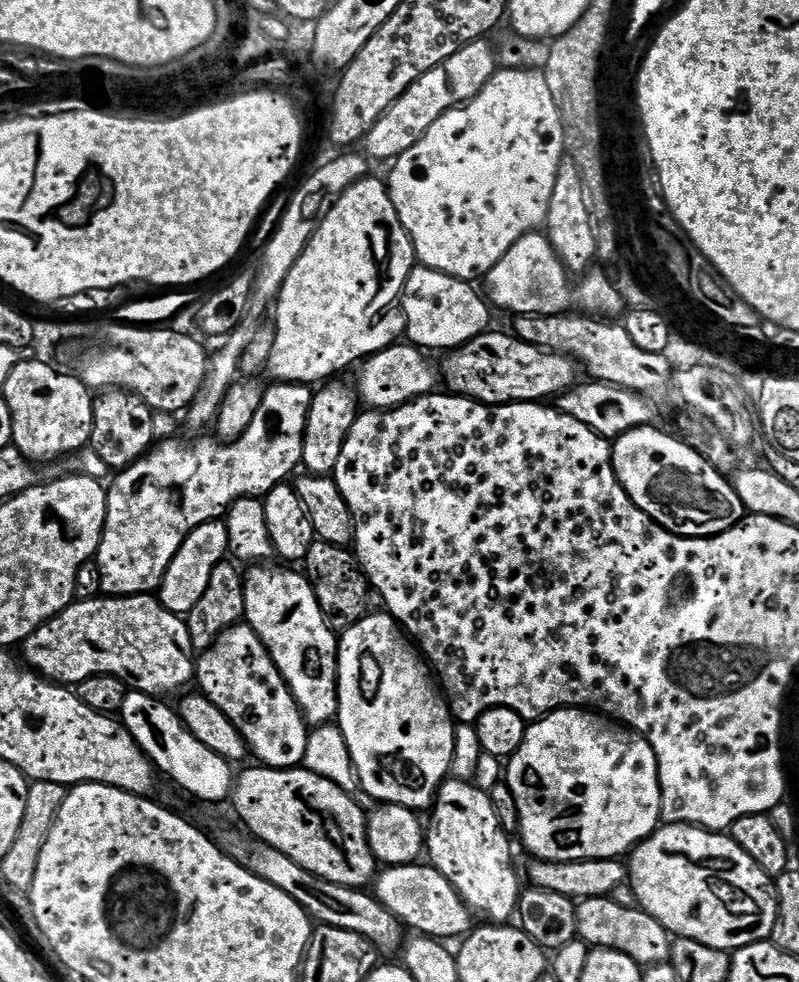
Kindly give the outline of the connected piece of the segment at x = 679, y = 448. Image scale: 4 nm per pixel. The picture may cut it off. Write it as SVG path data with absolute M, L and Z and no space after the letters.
M656 427L635 428L622 434L612 444L612 465L626 494L652 519L653 524L660 525L675 536L717 536L737 527L746 513L742 498L738 498L731 479L725 473L719 472L709 460L702 458L702 454L695 452L689 444L684 443L679 435L671 431L663 432Z

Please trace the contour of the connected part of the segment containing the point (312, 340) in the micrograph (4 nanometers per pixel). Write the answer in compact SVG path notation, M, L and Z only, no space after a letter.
M365 178L359 180L354 186L350 186L346 191L341 194L341 196L332 201L332 209L327 212L323 218L320 219L320 224L316 228L315 234L310 238L310 242L306 246L306 250L304 253L298 258L298 262L294 262L294 266L290 270L290 274L286 274L286 282L282 286L282 290L280 291L280 295L276 297L274 301L274 309L276 308L276 317L274 317L274 323L276 326L276 337L274 338L274 351L270 354L270 362L268 363L266 372L267 375L272 375L271 378L276 382L283 382L285 384L306 384L309 386L319 385L321 382L331 381L333 378L339 377L336 376L339 372L344 372L347 370L351 364L359 365L361 362L368 359L370 356L376 355L376 353L381 352L382 350L386 350L387 348L391 348L393 344L397 343L405 335L406 329L408 327L408 323L406 322L406 318L402 314L396 314L396 316L384 316L388 311L392 308L392 303L399 301L401 297L404 295L404 287L406 286L406 278L410 278L410 274L412 273L412 269L417 267L418 261L416 259L416 251L414 250L414 246L412 245L412 239L410 238L410 234L406 234L406 226L402 226L402 222L398 218L398 210L394 210L394 202L390 198L390 194L388 193L388 185L385 183L383 179L380 180L372 180L373 178Z

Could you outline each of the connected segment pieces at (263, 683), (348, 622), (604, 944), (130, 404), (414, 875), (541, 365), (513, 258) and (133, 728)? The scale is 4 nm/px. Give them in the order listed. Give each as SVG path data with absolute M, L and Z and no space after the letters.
M247 623L234 625L222 633L205 652L199 653L194 680L197 685L200 683L199 691L207 696L210 702L214 702L214 706L218 706L218 710L222 710L222 714L226 714L230 722L234 722L234 726L248 743L251 755L257 756L260 759L257 761L263 767L294 768L303 765L310 725L300 713L288 683L282 678L278 666L274 666L266 646Z
M317 539L316 543L310 546L310 554L302 561L302 564L306 569L306 575L312 584L314 594L318 598L318 606L322 606L322 614L328 620L328 625L332 627L333 632L343 634L347 628L357 624L363 616L369 615L370 585L368 577L364 575L364 569L360 567L355 555L348 548L339 548L333 544L327 544L325 540Z
M599 896L579 901L576 905L578 914L578 936L592 948L618 950L642 966L663 964L672 955L673 937L664 929L662 922L654 918L641 907L631 909L618 906L611 896Z
M104 390L95 397L92 409L91 451L106 462L109 470L123 470L138 462L157 443L156 420L152 407L141 396L123 390Z
M428 862L385 867L374 881L374 895L386 910L390 910L390 914L398 917L405 929L422 936L452 942L455 936L467 936L474 927L472 909L460 897L458 890L450 886L448 879Z
M489 330L478 338L466 342L461 348L451 349L442 364L442 384L449 393L467 396L469 400L478 400L482 404L527 404L547 401L547 396L559 397L560 393L576 387L578 383L578 365L570 356L560 352L547 352L544 348L530 346L515 334L507 336L504 332Z
M539 231L529 232L494 266L486 277L486 296L497 309L512 312L516 316L553 316L568 312L572 304L572 280L567 268L558 258L547 235Z
M129 691L122 702L118 716L149 760L161 773L164 772L184 792L189 792L196 800L205 800L216 804L219 800L227 801L234 787L233 765L226 758L214 754L210 746L202 746L194 734L180 721L175 707L167 708L163 699L147 696L145 692Z

